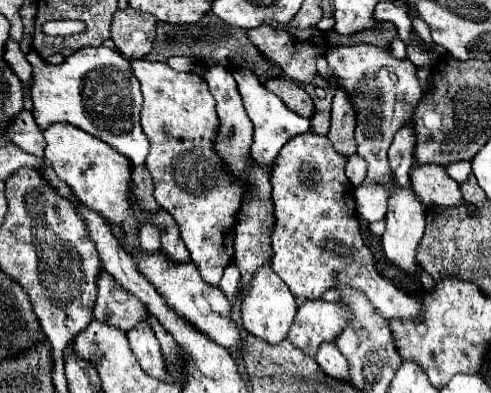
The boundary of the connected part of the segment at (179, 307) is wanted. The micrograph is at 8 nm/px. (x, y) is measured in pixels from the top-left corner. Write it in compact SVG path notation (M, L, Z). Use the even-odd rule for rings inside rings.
M157 252L157 254L151 254L151 258L137 256L137 268L159 290L159 294L163 294L167 304L177 314L191 320L191 324L195 328L203 330L203 334L207 334L217 344L221 344L225 348L239 348L243 336L241 336L237 324L231 320L231 310L227 310L227 298L223 298L223 294L219 294L217 286L205 284L199 278L195 266L191 266L191 262L173 264L173 262L167 262L167 258L163 258L161 252Z

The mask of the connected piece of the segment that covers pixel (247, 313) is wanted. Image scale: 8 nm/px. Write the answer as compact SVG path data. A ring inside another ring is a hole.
M263 264L261 268L257 268L249 282L249 290L243 292L243 296L241 296L243 328L261 340L267 340L269 344L279 344L281 340L287 338L287 332L293 324L295 314L297 314L297 304L295 304L295 296L291 294L291 290L287 290L287 286L271 270L269 264Z

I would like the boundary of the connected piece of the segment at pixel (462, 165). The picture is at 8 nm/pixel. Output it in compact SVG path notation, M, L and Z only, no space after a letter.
M455 162L455 164L447 166L445 170L447 170L447 174L451 174L453 180L463 184L469 178L469 174L471 174L471 164L469 162Z

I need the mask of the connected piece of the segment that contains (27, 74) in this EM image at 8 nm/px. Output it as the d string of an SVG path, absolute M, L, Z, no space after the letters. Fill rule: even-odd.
M7 40L5 58L7 58L9 66L13 68L13 72L19 76L19 80L21 80L23 84L25 84L25 82L31 82L31 74L33 74L33 68L31 68L31 64L27 62L25 54L21 52L19 44L15 44L13 40Z

